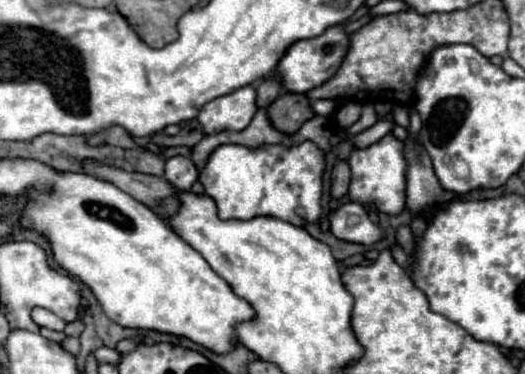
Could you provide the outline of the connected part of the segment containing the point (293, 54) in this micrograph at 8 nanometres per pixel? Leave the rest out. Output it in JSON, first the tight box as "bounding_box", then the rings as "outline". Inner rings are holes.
{"bounding_box":[274,26,350,94],"outline":[[[332,26],[316,38],[294,42],[286,50],[286,56],[282,56],[282,60],[278,62],[274,72],[278,72],[278,76],[282,76],[284,90],[294,92],[294,94],[296,92],[306,94],[308,90],[312,90],[316,86],[322,86],[326,80],[330,80],[336,74],[338,66],[342,64],[342,58],[348,52],[348,44],[350,44],[350,40],[348,40],[348,34],[344,32],[344,28],[342,26]]]}

